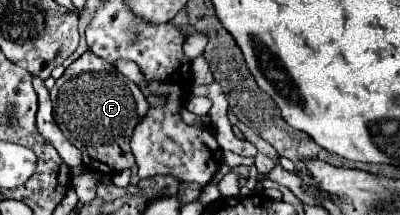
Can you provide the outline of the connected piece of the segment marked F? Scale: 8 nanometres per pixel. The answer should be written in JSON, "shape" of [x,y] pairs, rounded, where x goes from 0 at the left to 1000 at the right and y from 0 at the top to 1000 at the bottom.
{"shape":[[[220,233],[160,326],[125,437],[135,558],[155,623],[205,707],[215,791],[255,819],[285,819],[340,763],[325,698],[325,623],[370,530],[370,474],[345,391],[300,344],[260,270],[235,270]]]}

